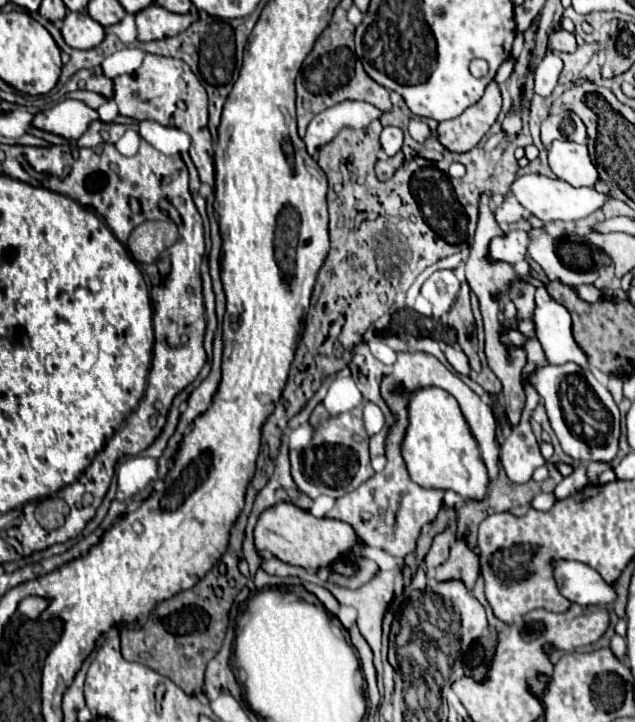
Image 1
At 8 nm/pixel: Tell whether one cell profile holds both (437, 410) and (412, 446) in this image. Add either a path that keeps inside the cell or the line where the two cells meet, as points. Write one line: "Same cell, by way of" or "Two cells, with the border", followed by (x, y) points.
Same cell, by way of (429, 415)

